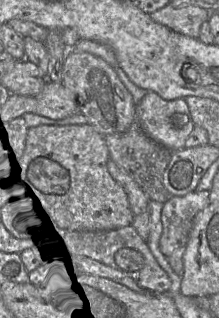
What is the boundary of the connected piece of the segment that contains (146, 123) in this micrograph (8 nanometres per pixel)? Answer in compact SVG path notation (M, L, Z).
M147 91L136 105L136 123L148 137L171 151L185 148L186 139L195 126L184 99L165 100L153 91Z

